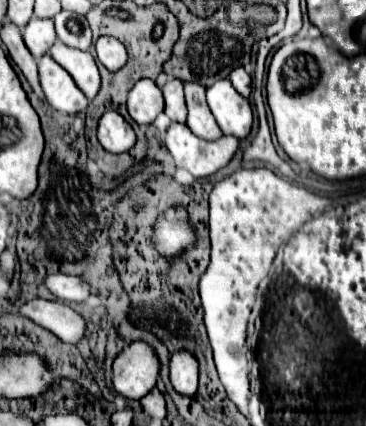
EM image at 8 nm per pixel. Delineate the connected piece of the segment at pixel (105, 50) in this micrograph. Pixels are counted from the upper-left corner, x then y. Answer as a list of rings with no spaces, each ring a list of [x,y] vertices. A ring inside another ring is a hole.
[[[100,37],[96,41],[96,53],[98,53],[98,61],[110,73],[120,71],[126,65],[126,59],[128,59],[126,47],[118,39],[114,39],[114,37]]]

